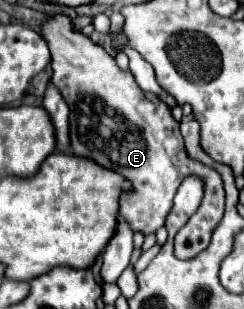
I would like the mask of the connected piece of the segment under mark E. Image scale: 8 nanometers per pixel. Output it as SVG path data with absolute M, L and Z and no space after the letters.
M67 16L49 18L49 22L43 24L41 30L43 30L45 42L49 44L51 58L53 58L53 62L51 62L51 68L53 68L51 82L61 92L61 96L67 102L69 112L71 112L69 114L71 150L73 150L75 156L89 158L89 160L93 160L95 164L99 164L99 166L103 166L107 170L115 170L117 174L121 174L131 184L131 190L121 194L119 208L121 208L121 214L133 226L133 230L139 230L145 236L151 234L151 232L157 232L165 224L165 218L167 218L167 214L169 214L169 210L173 206L173 196L175 196L177 188L181 186L181 182L187 176L197 176L201 180L207 180L205 194L203 194L203 200L199 204L199 210L189 218L174 240L174 254L177 258L190 259L196 256L207 248L214 228L219 224L219 220L223 218L225 192L223 192L221 176L213 168L203 166L203 164L193 162L193 160L187 158L185 144L183 144L183 138L179 134L179 122L173 120L171 108L165 102L161 102L155 94L141 92L141 88L137 86L133 74L129 70L121 70L115 64L115 60L101 46L91 42L81 32L75 32L73 26L71 26L71 20Z

